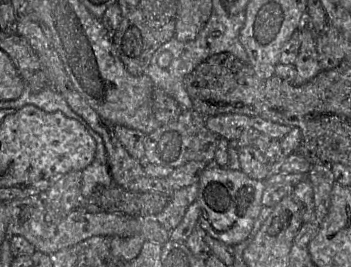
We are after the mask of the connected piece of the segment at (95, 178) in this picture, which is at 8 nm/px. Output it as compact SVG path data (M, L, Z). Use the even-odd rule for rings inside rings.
M88 129L87 132L95 145L95 155L92 163L81 174L80 199L82 200L90 200L94 189L98 185L102 185L105 188L113 186L102 139Z

